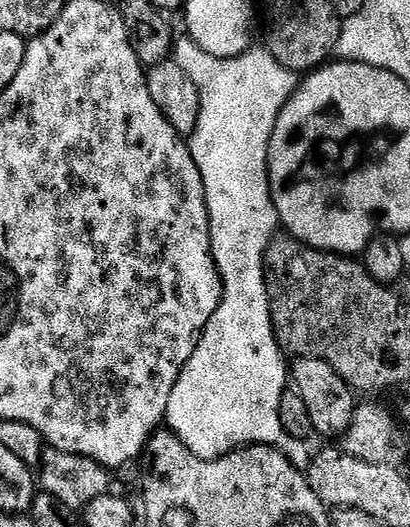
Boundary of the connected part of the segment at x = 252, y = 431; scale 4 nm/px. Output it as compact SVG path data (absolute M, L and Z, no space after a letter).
M177 37L174 42L174 61L184 69L186 76L190 76L190 80L194 80L194 84L200 93L200 115L198 116L196 131L190 136L190 149L194 156L194 164L198 164L198 172L202 176L202 184L206 192L212 255L216 261L216 266L220 270L220 280L224 283L224 297L220 299L220 307L214 312L214 316L210 316L206 328L200 333L198 348L194 348L194 356L190 356L186 368L182 368L182 372L174 384L174 392L170 392L166 426L167 429L178 436L178 440L182 440L182 444L186 444L186 448L190 448L190 452L194 452L196 458L214 460L245 446L273 446L276 450L282 451L299 470L307 471L310 461L309 443L299 442L291 438L286 432L286 428L282 428L282 420L278 416L278 404L282 400L284 391L289 389L290 386L290 366L286 361L284 351L276 343L276 333L272 327L272 313L268 303L268 285L264 283L264 254L268 250L268 245L272 243L272 239L277 237L278 227L280 226L280 217L274 208L274 200L270 192L270 180L268 179L270 136L274 132L274 124L278 124L278 116L282 112L282 108L288 103L293 92L296 91L298 78L293 71L282 68L282 64L278 64L278 60L274 60L274 56L267 48L256 49L249 48L245 54L240 54L237 58L219 58L218 56L210 56L205 50L198 48L196 41L190 37Z

